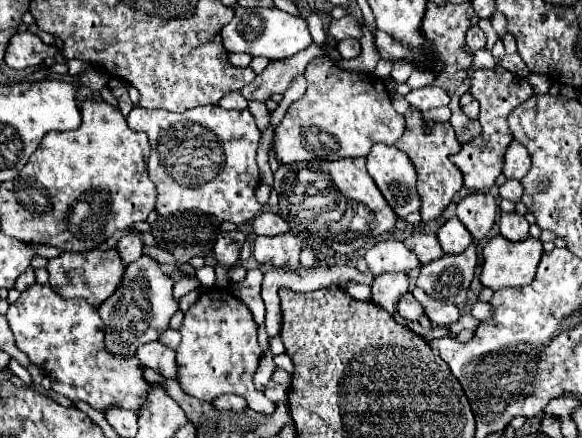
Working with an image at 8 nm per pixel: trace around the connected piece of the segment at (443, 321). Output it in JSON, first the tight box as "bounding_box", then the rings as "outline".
{"bounding_box":[412,287,460,327],"outline":[[[418,287],[412,291],[414,299],[418,303],[422,303],[422,307],[426,309],[426,315],[428,319],[434,323],[434,325],[440,325],[440,327],[450,327],[452,323],[456,323],[460,319],[460,311],[452,305],[452,303],[440,303],[432,297],[428,297],[424,291],[420,291]]]}

